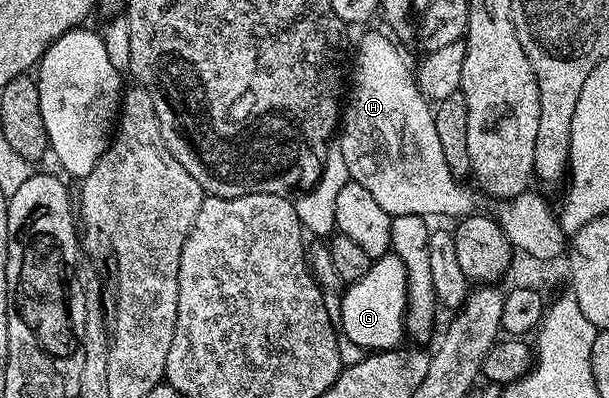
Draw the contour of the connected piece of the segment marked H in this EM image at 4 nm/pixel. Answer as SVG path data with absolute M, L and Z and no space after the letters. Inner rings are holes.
M386 34L367 35L355 51L355 72L350 72L349 92L341 115L337 145L354 182L365 185L377 205L392 217L413 213L424 217L455 215L466 217L476 210L474 186L466 187L460 176L452 175L437 138L437 125L432 104L419 89L412 68L407 68L403 55Z

